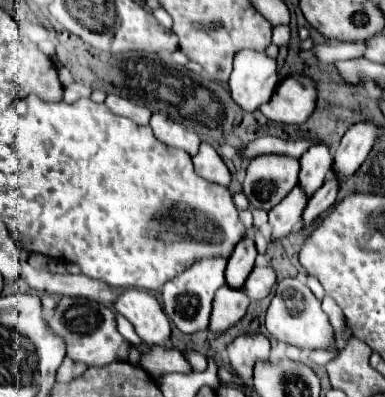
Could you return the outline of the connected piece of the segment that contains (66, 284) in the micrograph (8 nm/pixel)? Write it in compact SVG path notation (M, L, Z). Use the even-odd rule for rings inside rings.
M22 261L22 277L30 287L34 287L38 291L88 297L88 299L96 299L96 301L102 301L100 293L108 289L106 283L88 279L86 275L52 275L52 273L30 267L26 261Z

